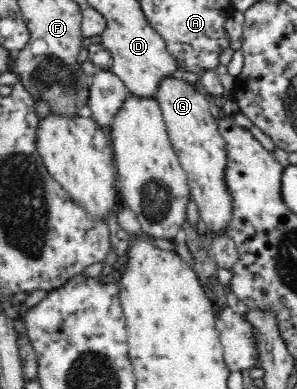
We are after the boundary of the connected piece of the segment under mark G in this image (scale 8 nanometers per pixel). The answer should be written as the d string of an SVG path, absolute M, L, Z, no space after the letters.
M174 76L160 83L156 100L160 104L171 144L186 172L199 216L213 235L223 234L226 232L227 222L231 220L233 201L224 182L227 153L223 133L217 125L219 119L211 114L209 100L199 85L191 86Z

